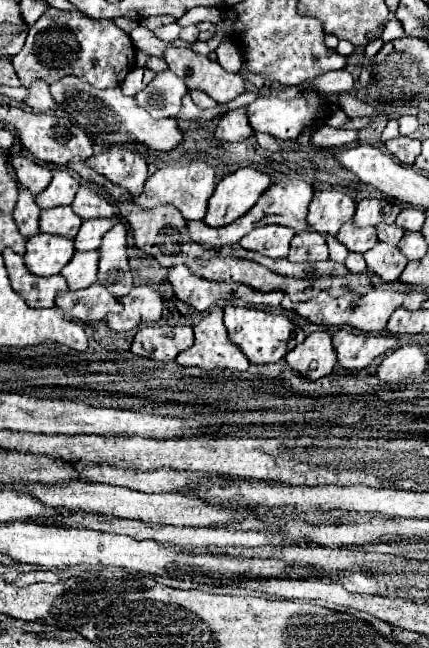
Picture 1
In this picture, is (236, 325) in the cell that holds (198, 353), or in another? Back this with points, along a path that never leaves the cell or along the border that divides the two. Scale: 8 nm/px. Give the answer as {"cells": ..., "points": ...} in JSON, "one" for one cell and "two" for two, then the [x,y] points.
{"cells":"two","points":[[223,309],[223,324],[227,328],[229,338],[243,352],[250,364]]}

